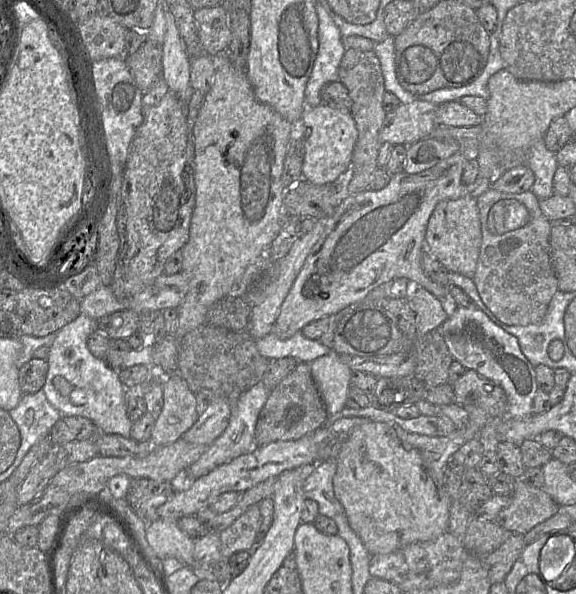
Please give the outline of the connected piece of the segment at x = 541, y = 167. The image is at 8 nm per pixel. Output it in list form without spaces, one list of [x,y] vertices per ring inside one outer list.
[[[544,138],[536,141],[529,149],[527,155],[527,166],[535,176],[531,192],[539,200],[547,199],[554,194],[553,178],[559,167],[556,153],[547,149]]]

